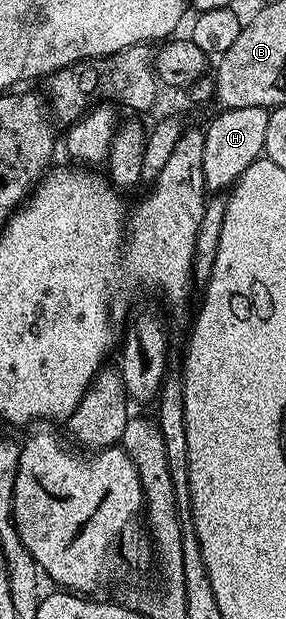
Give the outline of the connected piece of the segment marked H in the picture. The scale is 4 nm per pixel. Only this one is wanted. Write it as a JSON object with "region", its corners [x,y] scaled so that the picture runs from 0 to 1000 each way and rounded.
{"region":[[[839,173],[794,176],[766,184],[713,208],[713,296],[734,309],[801,307],[846,279],[867,276],[920,252],[937,225],[944,178]]]}

